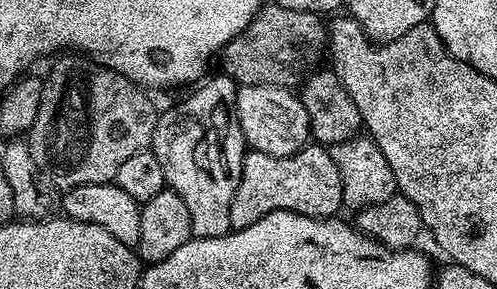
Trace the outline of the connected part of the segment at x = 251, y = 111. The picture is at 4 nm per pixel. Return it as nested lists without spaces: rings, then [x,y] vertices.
[[[240,87],[236,93],[236,116],[244,134],[244,142],[253,151],[286,157],[300,151],[309,142],[308,114],[299,94],[287,87]]]

